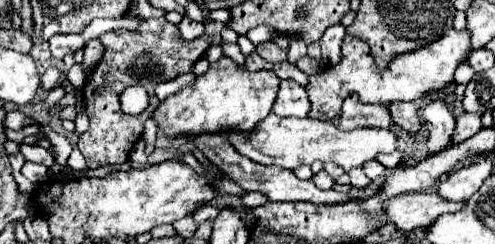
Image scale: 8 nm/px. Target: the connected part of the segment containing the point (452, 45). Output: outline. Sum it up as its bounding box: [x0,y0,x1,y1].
[305,29,471,121]

